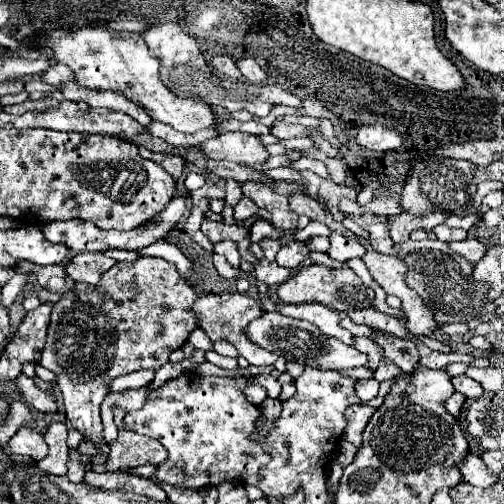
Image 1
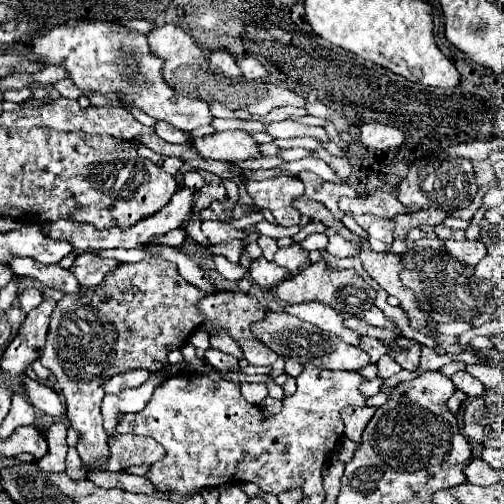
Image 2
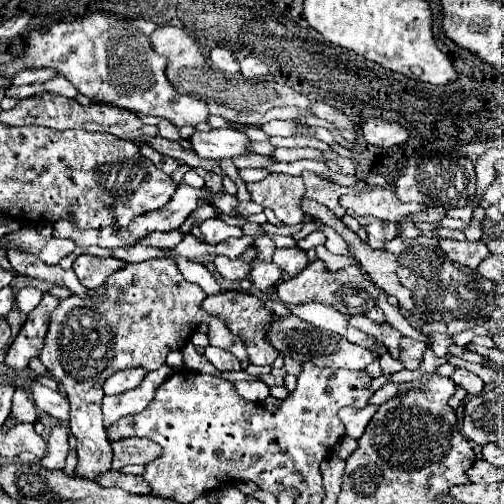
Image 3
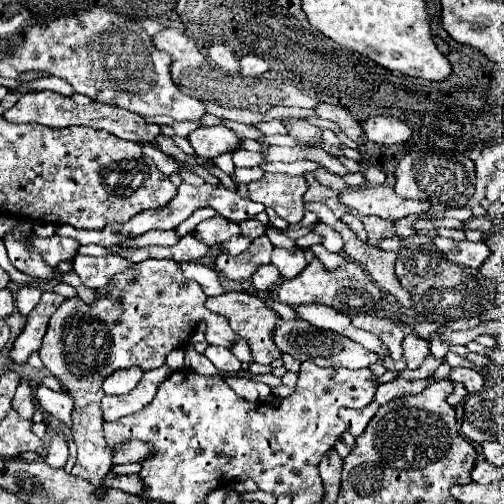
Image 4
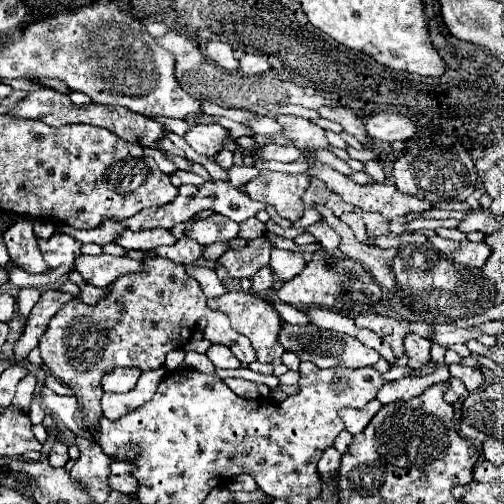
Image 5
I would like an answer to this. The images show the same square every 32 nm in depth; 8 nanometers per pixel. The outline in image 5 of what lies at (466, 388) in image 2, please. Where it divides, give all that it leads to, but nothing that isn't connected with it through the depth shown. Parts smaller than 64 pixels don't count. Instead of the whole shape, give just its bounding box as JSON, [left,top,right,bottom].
[450,366,484,392]

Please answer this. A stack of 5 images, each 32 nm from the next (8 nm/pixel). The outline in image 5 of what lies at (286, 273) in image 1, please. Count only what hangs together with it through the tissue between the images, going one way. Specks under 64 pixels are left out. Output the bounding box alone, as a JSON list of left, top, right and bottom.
[252,266,276,292]

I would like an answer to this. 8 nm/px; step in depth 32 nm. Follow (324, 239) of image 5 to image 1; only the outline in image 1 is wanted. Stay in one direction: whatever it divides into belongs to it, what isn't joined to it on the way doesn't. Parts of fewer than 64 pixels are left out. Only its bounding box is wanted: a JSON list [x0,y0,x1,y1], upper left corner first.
[330,232,366,260]

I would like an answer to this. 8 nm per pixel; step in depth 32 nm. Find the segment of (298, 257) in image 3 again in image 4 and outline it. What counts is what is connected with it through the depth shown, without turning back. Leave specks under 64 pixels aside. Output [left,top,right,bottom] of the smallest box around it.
[272,248,308,278]

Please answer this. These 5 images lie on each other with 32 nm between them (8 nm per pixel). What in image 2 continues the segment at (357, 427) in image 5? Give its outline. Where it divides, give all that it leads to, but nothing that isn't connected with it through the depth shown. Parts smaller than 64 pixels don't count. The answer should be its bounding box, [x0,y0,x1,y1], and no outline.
[342,406,376,444]

